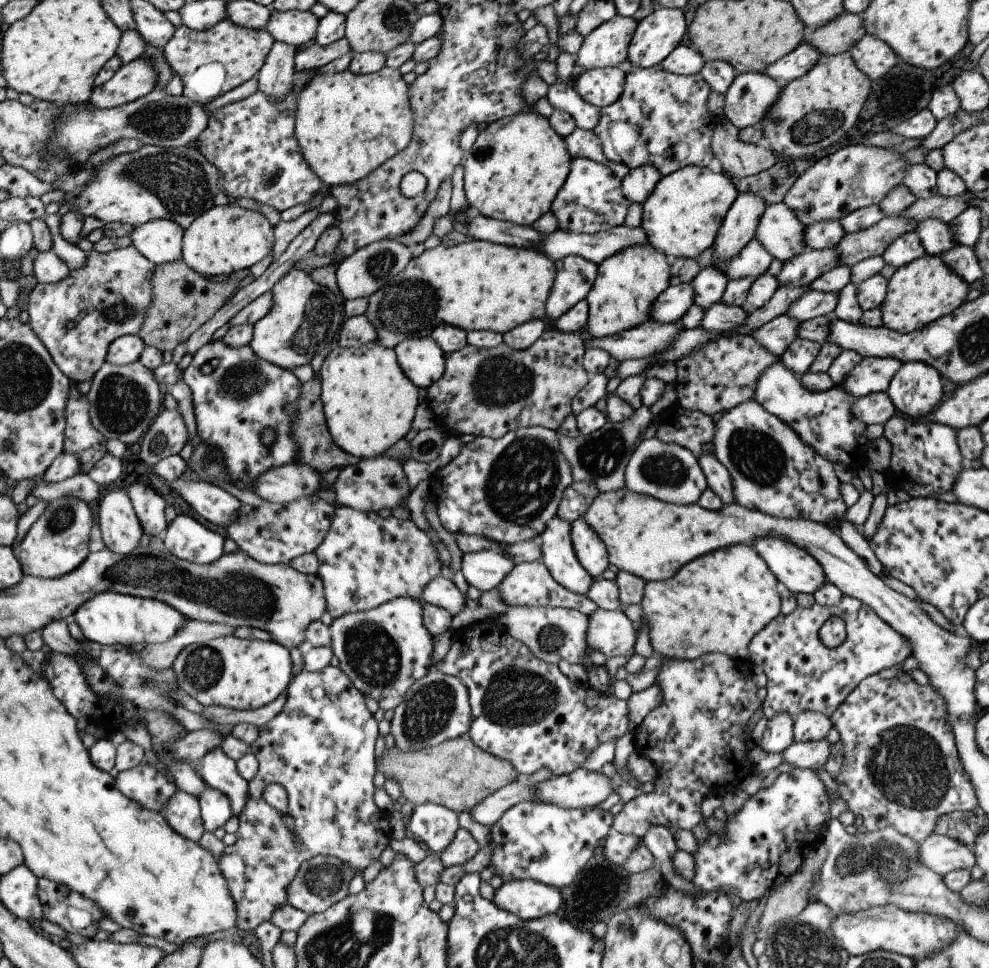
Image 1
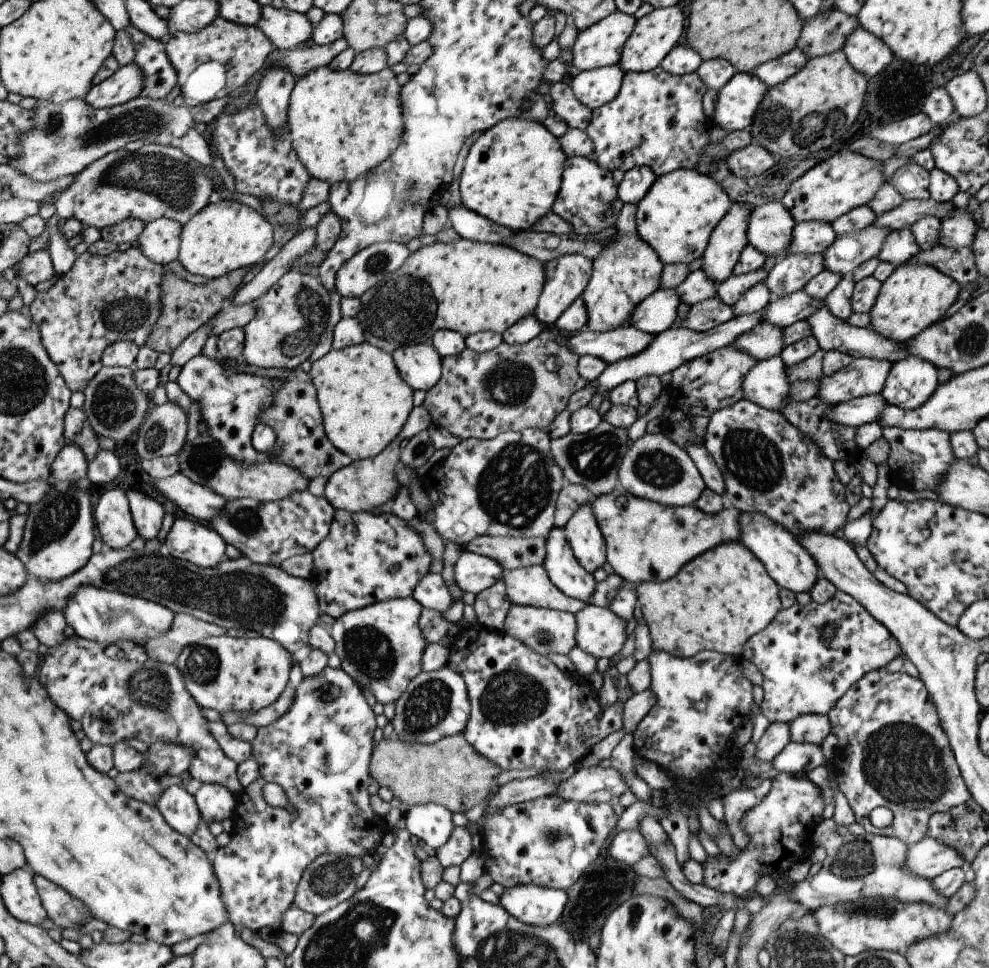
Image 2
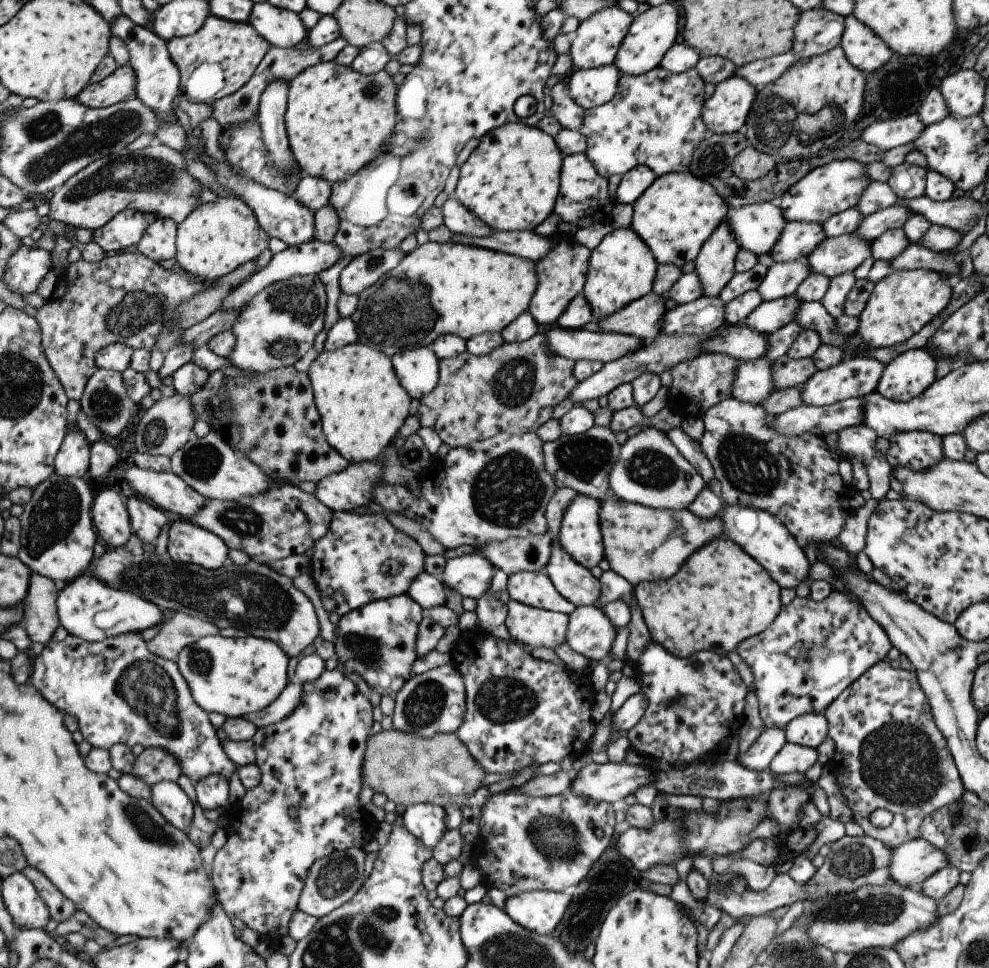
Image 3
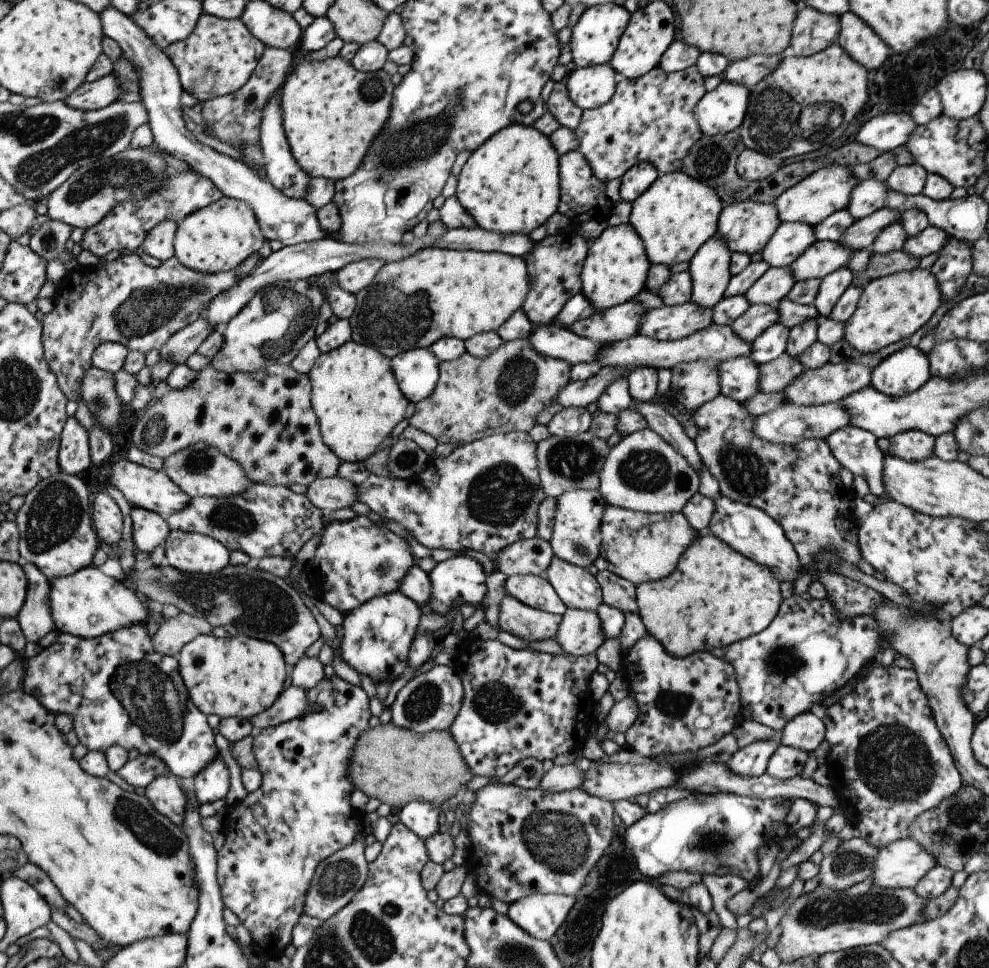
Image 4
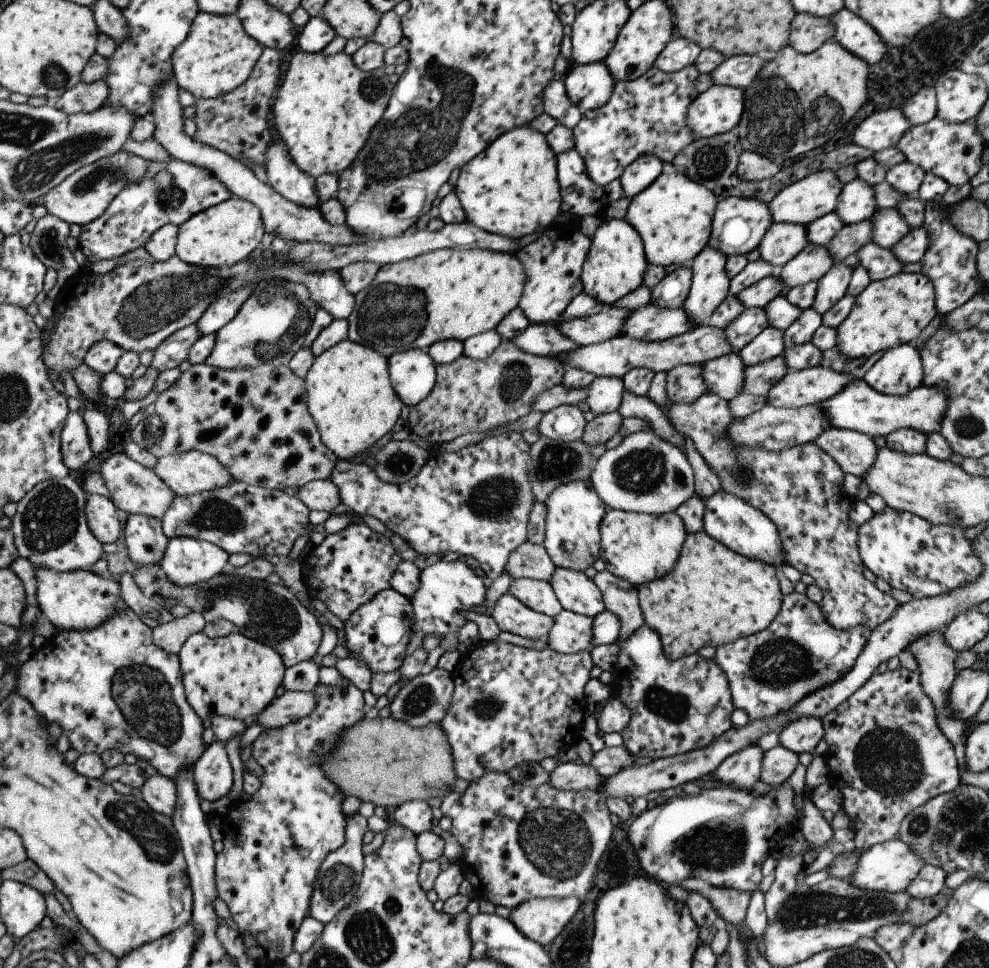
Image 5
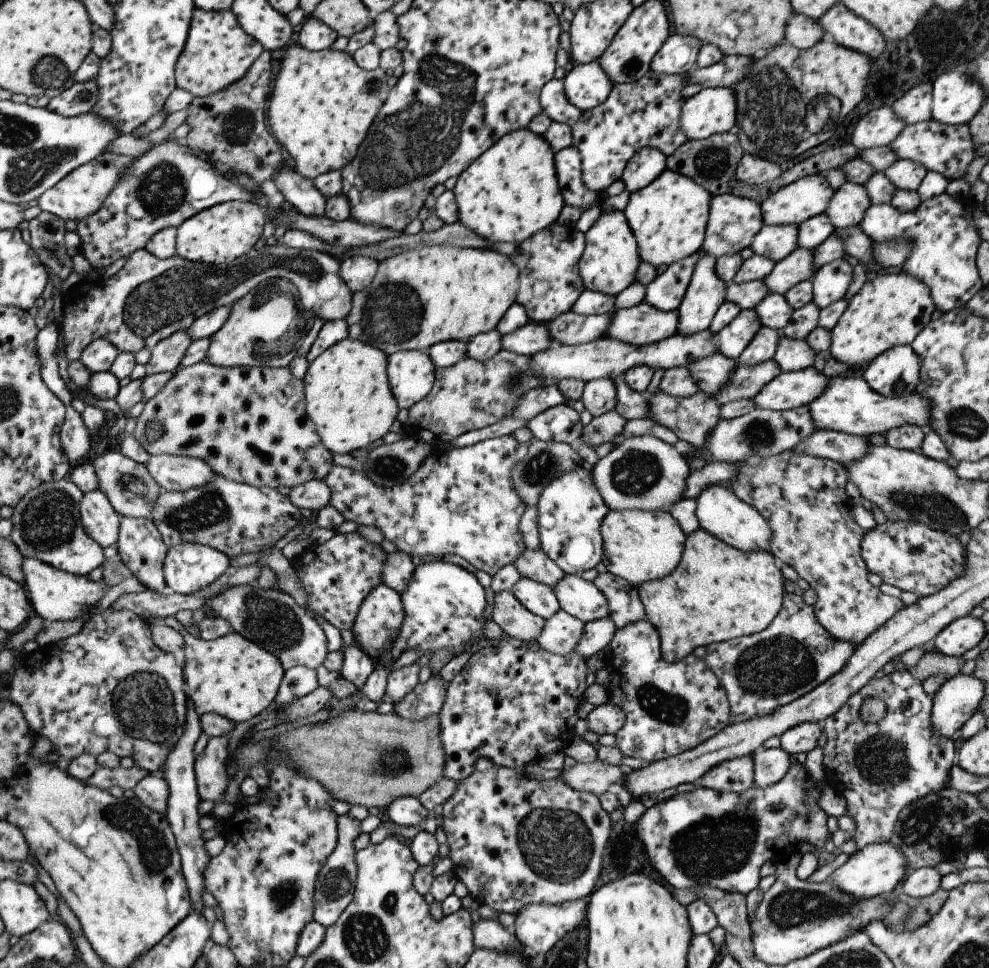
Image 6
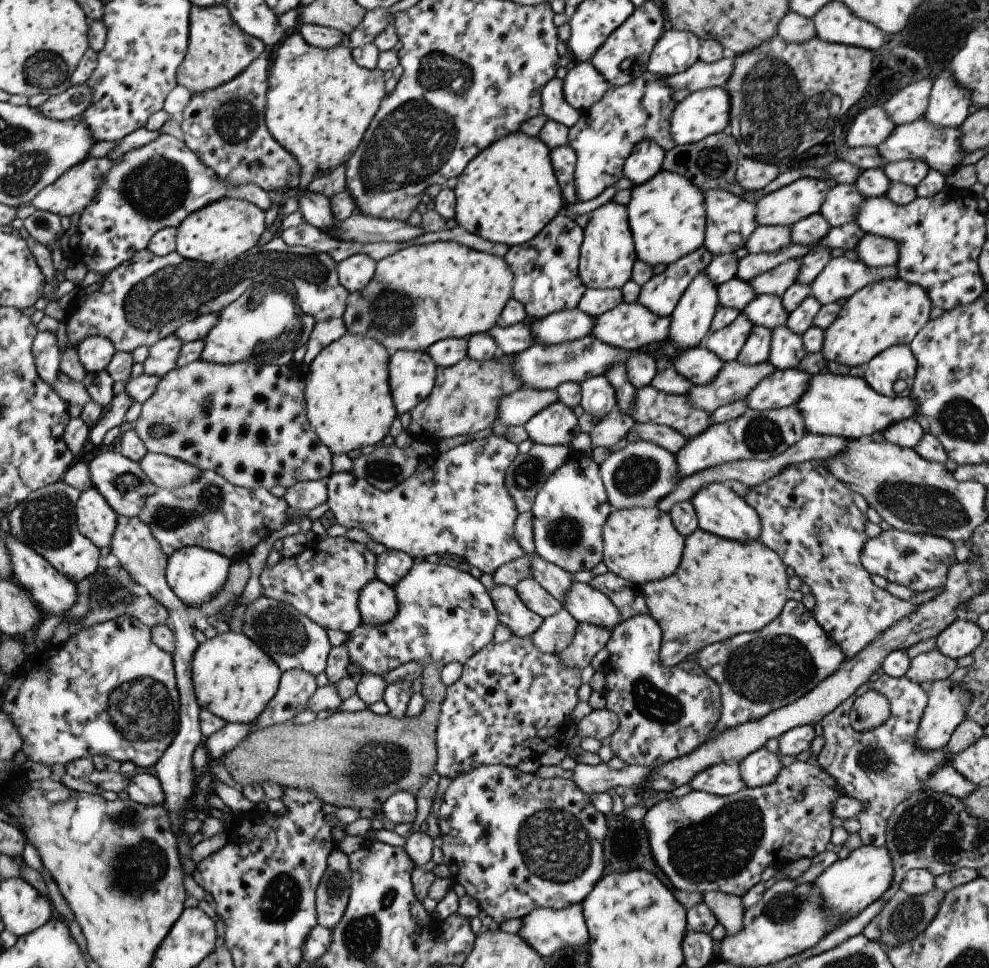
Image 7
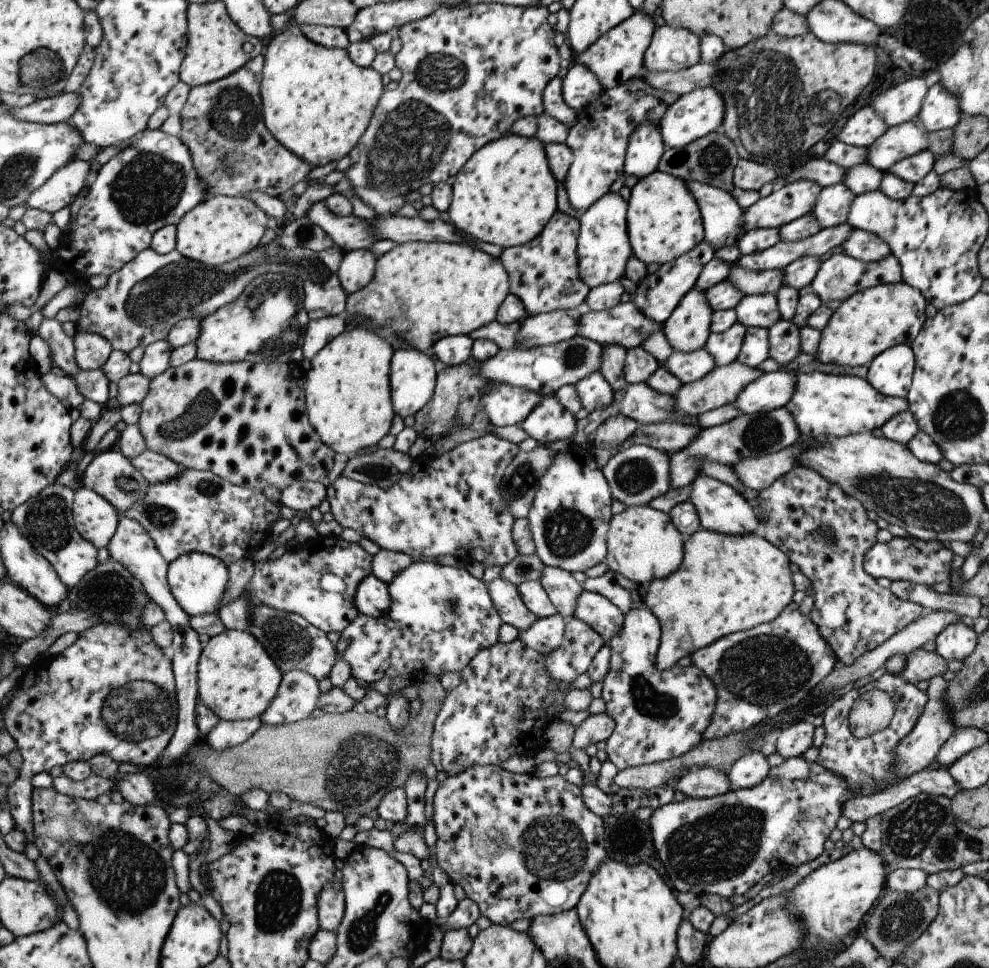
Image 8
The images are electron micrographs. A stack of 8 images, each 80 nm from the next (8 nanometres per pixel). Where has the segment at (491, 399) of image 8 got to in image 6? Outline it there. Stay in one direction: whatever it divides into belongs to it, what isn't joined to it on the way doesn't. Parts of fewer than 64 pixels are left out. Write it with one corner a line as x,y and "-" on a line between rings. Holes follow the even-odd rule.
552,385
539,386
527,391
514,406
512,414
508,415
515,418
525,418
529,420
537,413
562,405
566,402
566,396
558,389
558,386

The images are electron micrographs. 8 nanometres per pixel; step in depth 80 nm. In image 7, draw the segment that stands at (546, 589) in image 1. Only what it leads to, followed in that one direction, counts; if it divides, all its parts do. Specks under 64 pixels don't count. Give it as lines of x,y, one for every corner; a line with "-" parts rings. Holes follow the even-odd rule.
531,577
520,580
513,590
521,602
542,619
562,609
562,604

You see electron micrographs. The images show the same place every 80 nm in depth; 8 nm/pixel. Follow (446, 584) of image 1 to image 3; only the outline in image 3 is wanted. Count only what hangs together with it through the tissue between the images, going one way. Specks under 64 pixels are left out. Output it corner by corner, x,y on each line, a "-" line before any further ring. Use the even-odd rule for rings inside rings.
420,572
409,584
406,594
424,611
445,603
445,592
442,582
432,575

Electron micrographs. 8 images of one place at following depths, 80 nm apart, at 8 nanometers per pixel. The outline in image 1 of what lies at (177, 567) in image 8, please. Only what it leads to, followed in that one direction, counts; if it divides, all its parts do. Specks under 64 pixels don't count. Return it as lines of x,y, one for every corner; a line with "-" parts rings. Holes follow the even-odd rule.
177,515
164,529
164,550
177,558
208,565
223,554
224,538
191,516

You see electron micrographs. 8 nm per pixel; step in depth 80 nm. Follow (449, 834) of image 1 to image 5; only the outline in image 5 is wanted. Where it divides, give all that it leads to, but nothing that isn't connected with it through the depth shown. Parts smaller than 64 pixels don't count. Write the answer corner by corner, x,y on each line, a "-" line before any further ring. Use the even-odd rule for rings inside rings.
413,799
400,804
390,816
393,821
405,828
408,828
414,835
427,832
435,823
437,814
426,801

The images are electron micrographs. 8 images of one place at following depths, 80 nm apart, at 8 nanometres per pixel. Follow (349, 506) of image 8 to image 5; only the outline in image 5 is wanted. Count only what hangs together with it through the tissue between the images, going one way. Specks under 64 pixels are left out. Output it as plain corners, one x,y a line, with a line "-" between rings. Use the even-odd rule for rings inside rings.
507,431
506,433
487,436
475,444
463,447
459,452
433,454
435,450
431,450
431,456
427,458
425,464
419,469
419,472
416,472
413,478
403,483
397,484
380,481
379,478
375,477
374,472
366,463
356,464
350,461
342,461
341,459
336,459
329,478
338,490
340,496
339,510
342,512
357,515
361,518
365,515
374,516
377,520
380,520
387,529
391,530
391,532
399,534
415,552
418,552
422,556
428,554
444,555
447,554
447,552
455,552
455,554
461,554
461,556
472,556
479,563
479,568
483,570
485,576
487,576
489,580
495,580
495,578
504,571
504,566
509,554
513,552
515,547
518,547
522,542
526,541
528,514
531,507
535,504
532,486
528,479
530,446
529,443
524,441
520,432

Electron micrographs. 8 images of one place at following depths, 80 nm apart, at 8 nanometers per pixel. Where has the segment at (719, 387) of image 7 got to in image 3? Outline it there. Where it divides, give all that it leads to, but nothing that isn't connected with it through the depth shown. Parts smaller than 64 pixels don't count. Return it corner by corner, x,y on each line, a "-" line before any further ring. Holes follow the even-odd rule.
785,355
776,358
772,362
771,372
774,388
781,390
787,387
802,385
818,368
811,357
802,359
790,359

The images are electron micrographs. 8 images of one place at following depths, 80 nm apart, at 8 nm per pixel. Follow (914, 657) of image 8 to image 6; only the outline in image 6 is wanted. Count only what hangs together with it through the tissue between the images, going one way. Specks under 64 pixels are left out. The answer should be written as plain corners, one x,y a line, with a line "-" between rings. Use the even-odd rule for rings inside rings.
933,650
933,652
925,652
921,655
916,666
908,671
921,682
931,675
943,675
948,679
959,673
965,661
961,655
947,656

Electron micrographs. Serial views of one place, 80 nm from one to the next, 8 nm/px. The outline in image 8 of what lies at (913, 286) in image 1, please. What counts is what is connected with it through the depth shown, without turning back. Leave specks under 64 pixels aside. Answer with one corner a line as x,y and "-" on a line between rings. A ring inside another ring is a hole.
903,281
895,284
876,284
856,292
834,310
829,322
820,330
820,341
815,357
823,364
863,366
886,348
896,344
910,345
925,322
925,306
927,303
922,292

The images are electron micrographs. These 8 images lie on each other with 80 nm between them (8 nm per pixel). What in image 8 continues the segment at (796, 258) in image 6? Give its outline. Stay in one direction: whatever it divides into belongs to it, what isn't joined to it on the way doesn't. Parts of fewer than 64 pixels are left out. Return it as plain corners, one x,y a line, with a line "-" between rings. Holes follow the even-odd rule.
736,262
730,264
729,274
725,281
729,281
744,295
777,294
784,286
784,270
771,269
751,272
743,270

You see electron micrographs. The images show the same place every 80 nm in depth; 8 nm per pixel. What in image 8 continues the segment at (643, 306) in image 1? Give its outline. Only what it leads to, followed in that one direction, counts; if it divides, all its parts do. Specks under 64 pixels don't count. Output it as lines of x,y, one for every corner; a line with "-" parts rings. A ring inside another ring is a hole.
607,192
581,212
576,238
578,275
589,288
614,283
624,277
626,264
632,256
627,236
626,208
627,203
618,193

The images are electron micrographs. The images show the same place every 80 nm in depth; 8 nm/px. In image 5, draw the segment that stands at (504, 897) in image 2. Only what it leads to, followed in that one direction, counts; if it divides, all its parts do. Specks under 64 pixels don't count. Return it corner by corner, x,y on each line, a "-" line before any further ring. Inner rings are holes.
565,897
524,900
510,910
508,919
527,938
539,943
546,951
551,941
569,922
579,908
580,899

